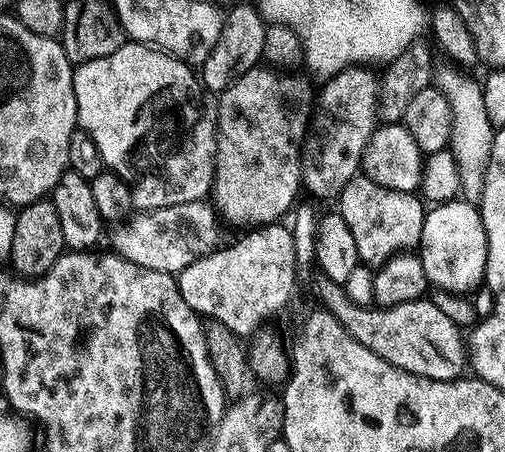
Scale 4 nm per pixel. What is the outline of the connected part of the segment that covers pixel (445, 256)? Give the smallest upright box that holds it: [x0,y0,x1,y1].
[420,199,486,294]

